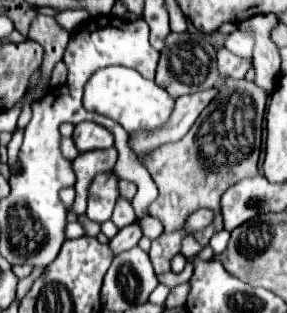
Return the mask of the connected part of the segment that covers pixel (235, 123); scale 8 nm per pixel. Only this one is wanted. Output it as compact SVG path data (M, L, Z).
M224 77L218 87L218 95L200 113L192 129L180 141L166 143L146 157L144 165L158 185L158 197L148 211L162 221L164 229L182 229L188 215L198 209L214 211L214 221L194 235L202 247L206 247L210 237L222 229L222 193L234 183L258 175L264 107L266 93L254 81Z

